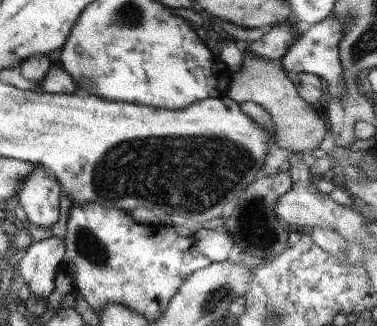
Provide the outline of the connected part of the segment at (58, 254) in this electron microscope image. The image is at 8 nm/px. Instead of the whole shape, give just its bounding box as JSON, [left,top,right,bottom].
[18,236,65,300]

